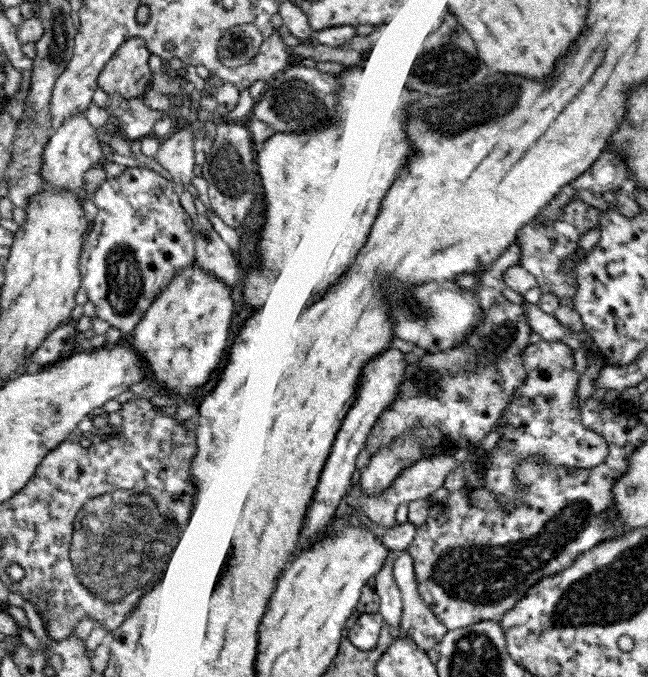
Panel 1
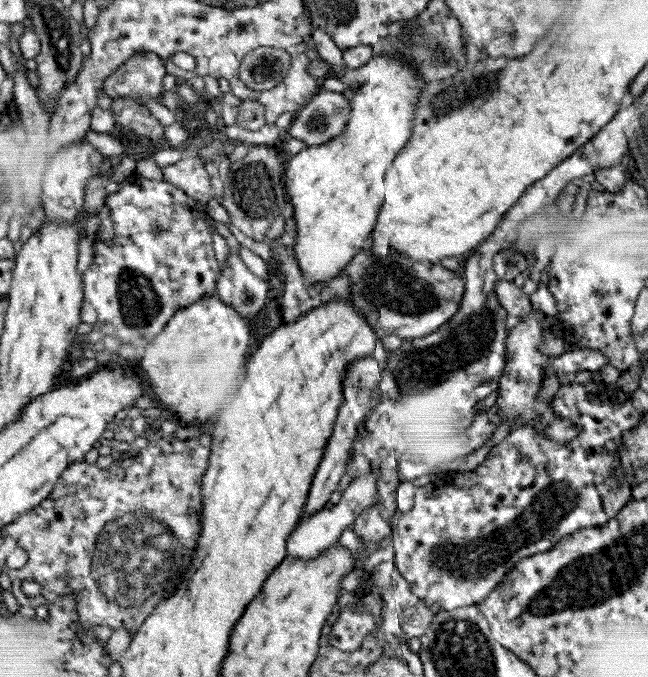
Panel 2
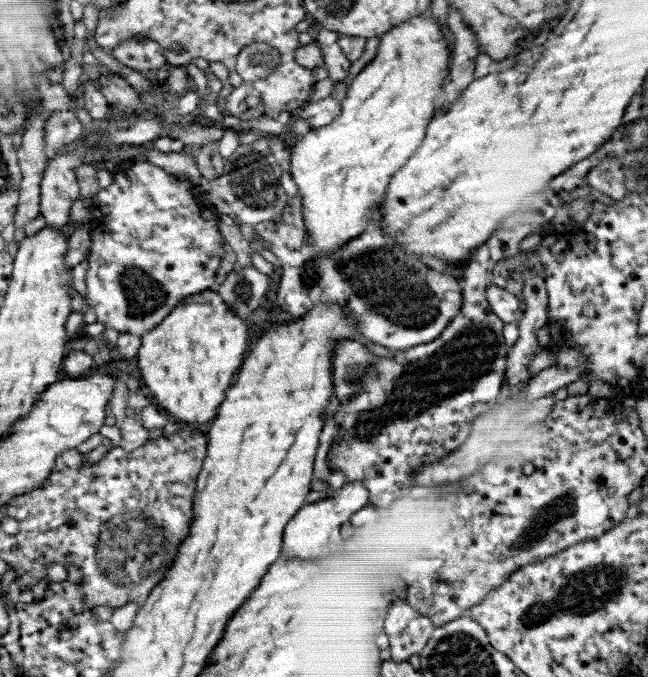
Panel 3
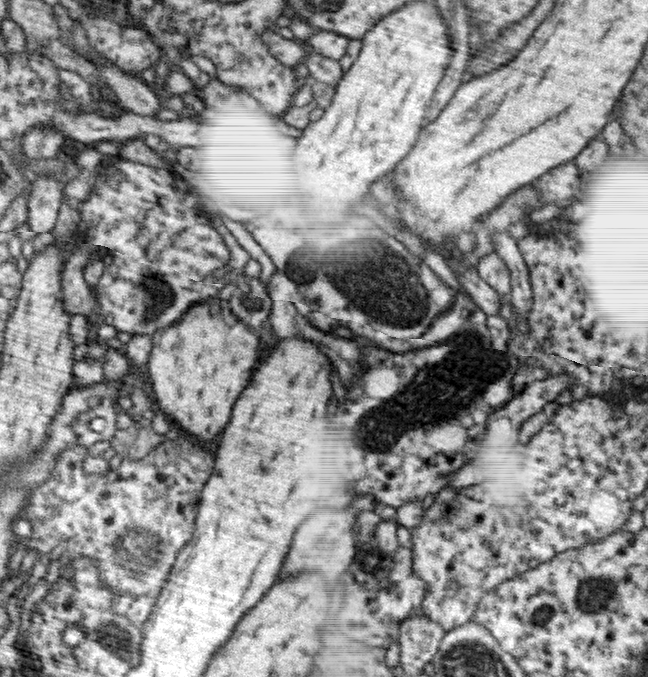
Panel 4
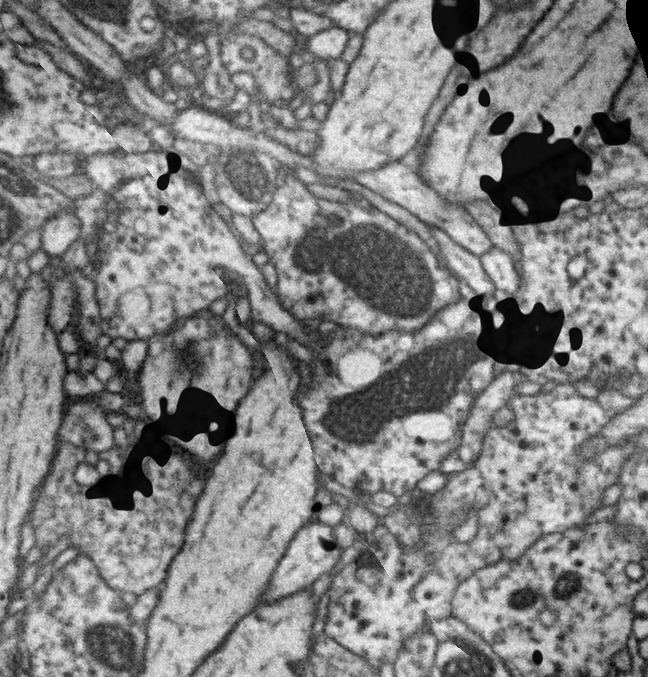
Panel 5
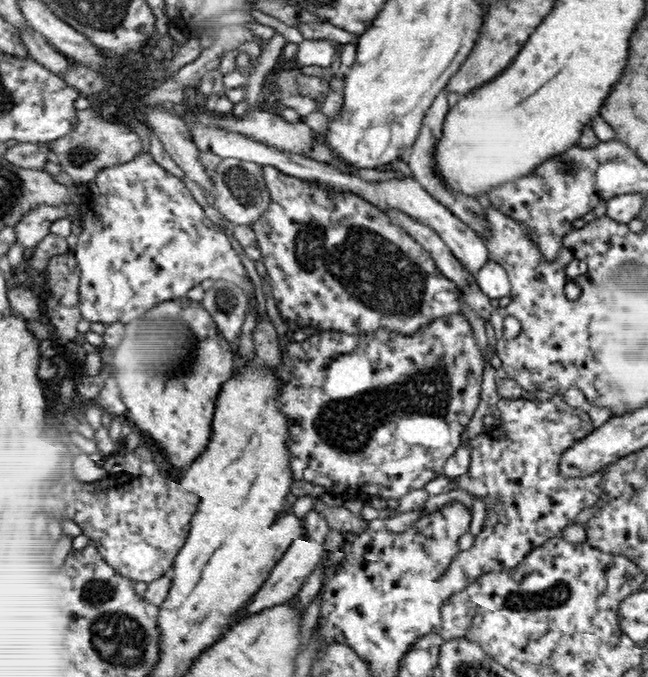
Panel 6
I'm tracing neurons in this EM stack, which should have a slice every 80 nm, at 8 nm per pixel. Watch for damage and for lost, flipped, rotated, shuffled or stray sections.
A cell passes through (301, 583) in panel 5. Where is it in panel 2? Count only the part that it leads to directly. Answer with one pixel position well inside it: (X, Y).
(314, 536)

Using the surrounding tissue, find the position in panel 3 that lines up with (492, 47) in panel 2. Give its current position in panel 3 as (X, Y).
(493, 57)

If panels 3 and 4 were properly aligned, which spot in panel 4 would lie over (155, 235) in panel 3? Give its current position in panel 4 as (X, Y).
(144, 233)

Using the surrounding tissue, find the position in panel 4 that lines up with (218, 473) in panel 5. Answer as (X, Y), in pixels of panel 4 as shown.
(221, 464)

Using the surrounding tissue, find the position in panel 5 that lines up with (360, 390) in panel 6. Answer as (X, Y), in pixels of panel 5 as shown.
(364, 383)

